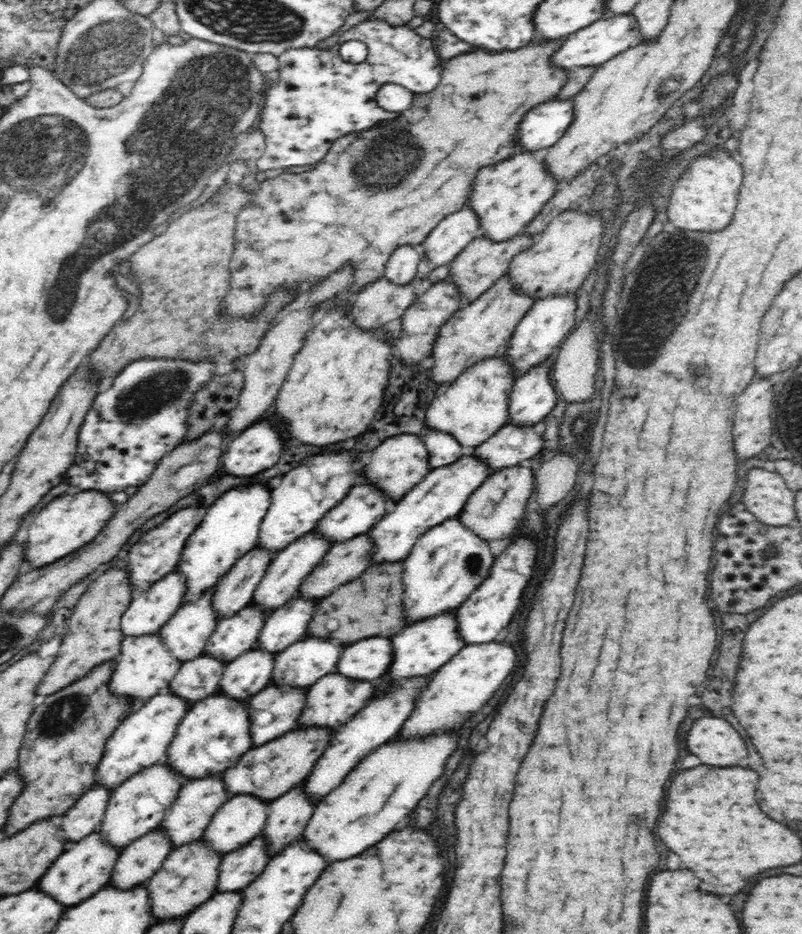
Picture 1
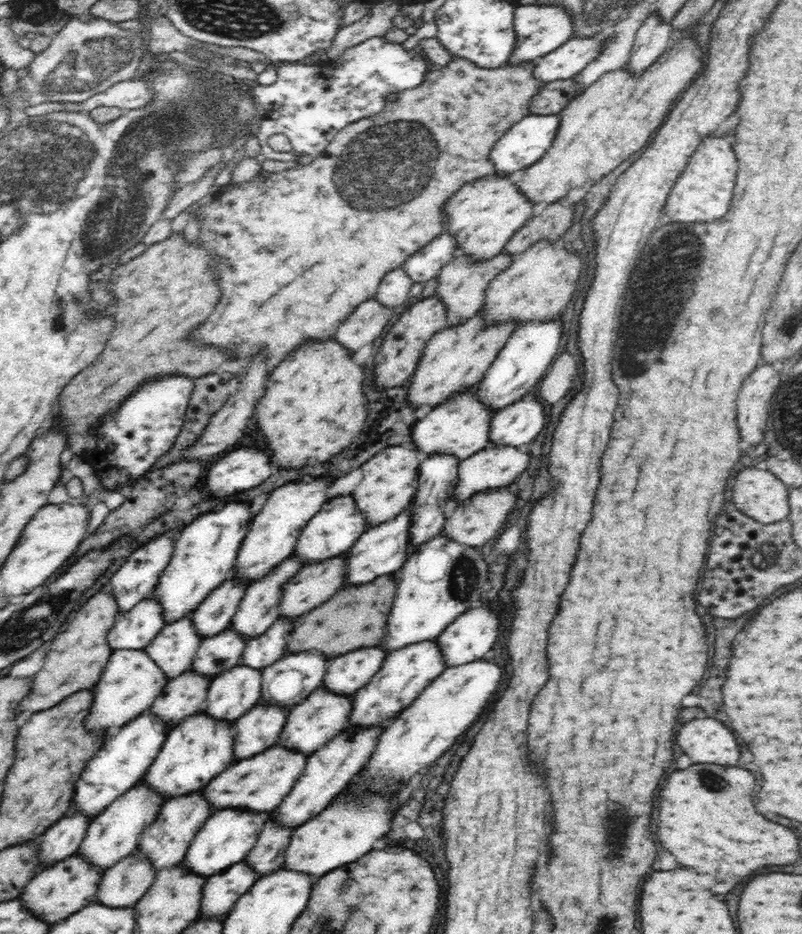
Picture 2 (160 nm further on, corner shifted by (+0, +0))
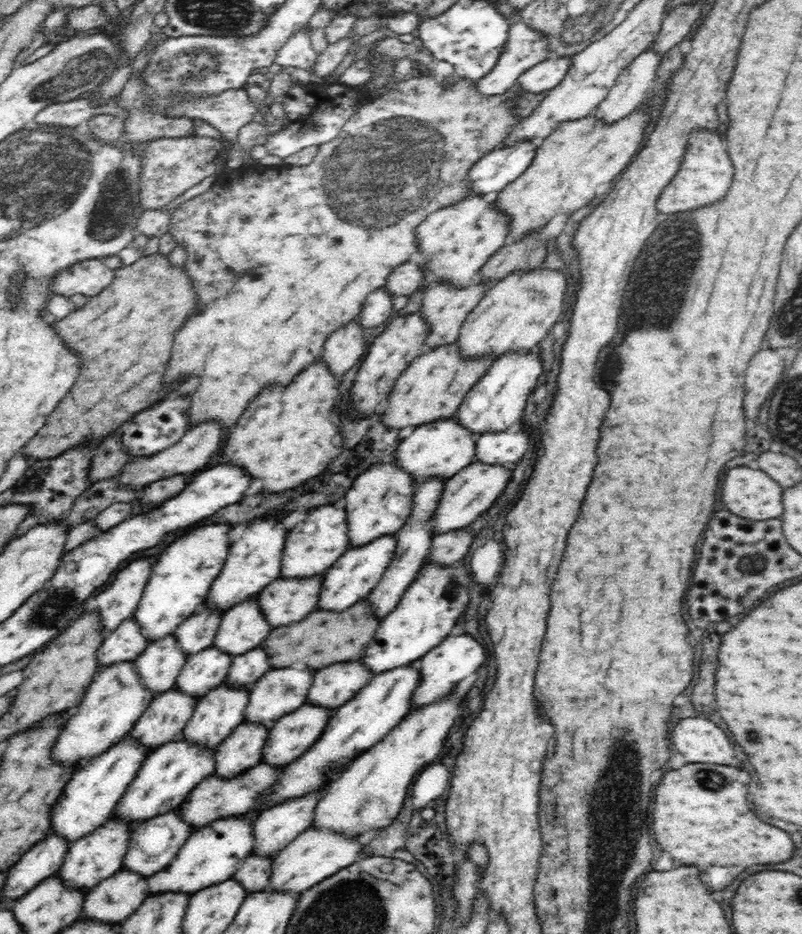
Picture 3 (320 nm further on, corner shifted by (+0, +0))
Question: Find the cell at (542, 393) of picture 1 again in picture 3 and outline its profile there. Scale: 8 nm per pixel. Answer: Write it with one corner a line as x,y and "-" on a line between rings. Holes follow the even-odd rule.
519,420
502,432
480,434
476,438
475,462
502,466
518,463
528,450
529,432
530,428
524,429

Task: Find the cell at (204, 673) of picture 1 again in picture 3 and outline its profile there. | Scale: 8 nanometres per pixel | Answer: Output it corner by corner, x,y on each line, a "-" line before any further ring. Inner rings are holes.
177,688
156,695
129,732
136,742
153,751
180,737
199,701

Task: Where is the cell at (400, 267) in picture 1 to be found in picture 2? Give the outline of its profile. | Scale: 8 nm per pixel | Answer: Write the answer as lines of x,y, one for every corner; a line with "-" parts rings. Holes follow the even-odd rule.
401,266
390,270
378,285
375,299
386,308
396,308
408,300
408,292
414,284

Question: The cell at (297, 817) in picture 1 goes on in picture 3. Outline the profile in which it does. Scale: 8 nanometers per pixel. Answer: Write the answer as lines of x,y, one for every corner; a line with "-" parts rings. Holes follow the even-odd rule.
250,853
244,862
238,865
238,870
232,877
248,893
262,891
267,889
270,884
272,866
272,856
258,856

